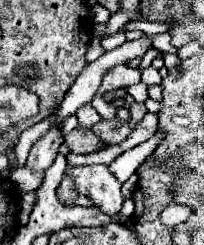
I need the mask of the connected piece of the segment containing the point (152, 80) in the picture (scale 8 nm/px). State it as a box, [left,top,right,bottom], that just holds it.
[141,66,162,87]

